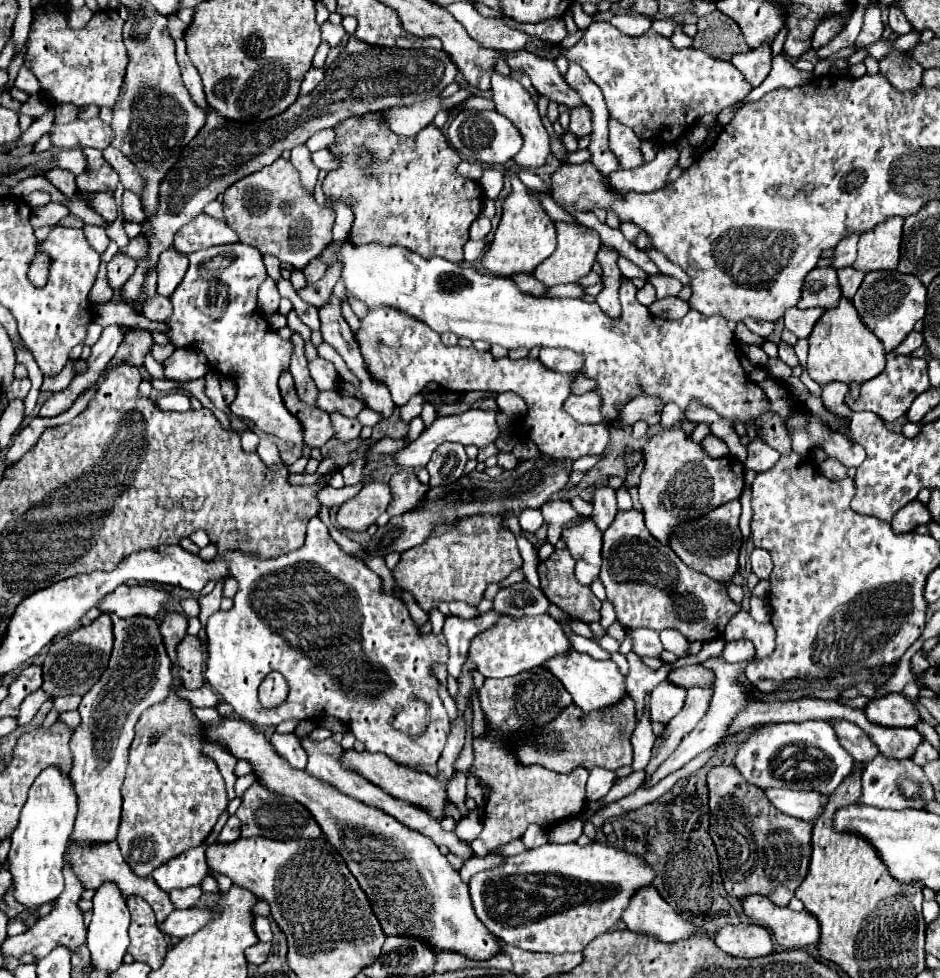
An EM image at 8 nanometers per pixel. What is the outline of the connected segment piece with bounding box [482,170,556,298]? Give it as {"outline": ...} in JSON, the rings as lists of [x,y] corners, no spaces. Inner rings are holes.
{"outline":[[[504,170],[504,174],[510,176],[512,194],[504,200],[502,220],[494,232],[494,240],[490,242],[490,246],[482,256],[482,266],[490,274],[504,276],[504,278],[512,278],[514,274],[522,274],[522,272],[530,274],[530,276],[514,276],[514,280],[518,288],[522,288],[522,292],[540,298],[540,296],[546,296],[548,288],[542,282],[538,282],[532,276],[532,272],[556,250],[556,228],[554,228],[554,222],[548,218],[548,214],[540,208],[538,200],[528,196],[528,188],[520,182],[518,174],[514,170]]]}

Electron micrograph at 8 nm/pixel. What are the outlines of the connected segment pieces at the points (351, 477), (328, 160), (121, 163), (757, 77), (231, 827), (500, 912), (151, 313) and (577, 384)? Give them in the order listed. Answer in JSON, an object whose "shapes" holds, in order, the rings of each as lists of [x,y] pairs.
{"shapes":[[[[356,458],[354,462],[346,464],[340,472],[344,476],[344,484],[350,486],[350,484],[358,484],[362,480],[362,472],[364,472],[364,466],[366,466],[366,458]]],[[[324,148],[324,150],[318,150],[318,152],[314,152],[312,154],[312,162],[314,162],[314,166],[318,166],[318,168],[322,168],[322,170],[334,170],[336,166],[338,166],[338,162],[334,160],[334,156]]],[[[112,146],[104,148],[102,154],[104,154],[104,158],[106,158],[108,162],[114,164],[114,170],[120,174],[120,182],[124,184],[124,188],[138,194],[138,188],[140,188],[142,182],[138,180],[138,174],[134,172],[134,164],[130,164],[128,158],[126,158],[120,150],[116,150],[116,148],[112,148]]],[[[768,42],[760,44],[756,50],[738,54],[732,58],[732,64],[742,72],[750,86],[760,86],[772,68],[772,48]]],[[[230,816],[218,836],[218,842],[234,842],[238,838],[240,838],[240,820],[238,820],[238,816]]],[[[594,840],[590,842],[588,846],[578,846],[578,844],[544,844],[536,850],[530,850],[530,852],[522,852],[518,856],[512,856],[506,860],[504,866],[496,868],[496,870],[486,870],[486,872],[478,872],[476,876],[472,876],[470,880],[470,896],[472,896],[472,904],[474,904],[474,910],[476,910],[476,916],[484,922],[484,926],[494,934],[498,936],[500,940],[512,944],[512,946],[518,946],[522,950],[530,950],[530,952],[548,952],[548,954],[564,954],[564,952],[582,952],[590,940],[594,940],[596,936],[608,932],[622,916],[622,912],[628,908],[630,904],[630,898],[644,886],[650,886],[652,882],[656,880],[656,870],[652,864],[648,864],[642,856],[638,854],[632,854],[632,852],[626,852],[626,850],[620,850],[616,846],[610,846],[606,842],[600,842],[600,840]]],[[[154,296],[154,300],[150,300],[150,304],[146,304],[146,308],[142,310],[142,314],[150,320],[156,320],[156,322],[166,322],[172,314],[172,302],[170,298],[164,298],[164,296]]],[[[579,374],[571,384],[572,394],[581,395],[590,391],[594,391],[596,382],[586,378],[584,375]]]]}

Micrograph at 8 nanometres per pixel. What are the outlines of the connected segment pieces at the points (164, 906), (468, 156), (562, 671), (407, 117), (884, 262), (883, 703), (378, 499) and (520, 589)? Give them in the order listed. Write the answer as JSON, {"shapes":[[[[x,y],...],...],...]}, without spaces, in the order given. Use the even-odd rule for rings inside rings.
{"shapes":[[[[72,842],[68,846],[64,858],[68,860],[72,872],[78,876],[78,880],[84,884],[84,888],[98,888],[98,884],[102,884],[106,880],[112,880],[112,882],[118,884],[118,888],[124,896],[130,896],[130,894],[142,896],[152,906],[152,910],[156,912],[158,927],[164,924],[168,914],[174,910],[168,894],[162,892],[162,888],[158,888],[158,884],[154,884],[152,878],[140,878],[130,870],[130,866],[126,866],[116,842],[106,842],[106,844],[78,844],[78,842]]],[[[480,110],[458,112],[450,122],[448,140],[462,160],[484,164],[506,164],[522,148],[520,132],[506,116],[498,112],[480,112]]],[[[574,650],[566,656],[554,656],[554,658],[546,660],[544,666],[550,672],[554,672],[554,676],[558,676],[558,680],[562,680],[562,684],[570,692],[574,704],[578,708],[582,708],[584,712],[612,708],[612,706],[624,702],[624,698],[628,696],[626,676],[618,670],[618,666],[612,660],[594,660],[594,658],[584,656]]],[[[436,96],[434,100],[426,100],[422,104],[412,104],[412,106],[398,106],[398,108],[388,108],[388,126],[400,134],[400,136],[416,136],[422,126],[428,126],[436,112],[450,108],[448,98]]],[[[894,216],[874,226],[874,230],[864,232],[858,242],[858,258],[854,262],[854,268],[862,272],[894,270],[900,258],[902,226],[904,218]]],[[[888,694],[884,698],[872,700],[864,708],[868,720],[880,726],[890,726],[890,728],[910,728],[916,726],[922,718],[914,702],[904,698],[902,694]]],[[[382,482],[366,484],[354,498],[346,500],[338,508],[338,524],[344,530],[366,530],[386,512],[390,504],[390,488]]],[[[522,580],[512,586],[500,588],[492,600],[492,610],[510,614],[510,616],[546,614],[548,598],[542,594],[542,590],[538,590],[530,582]]]]}

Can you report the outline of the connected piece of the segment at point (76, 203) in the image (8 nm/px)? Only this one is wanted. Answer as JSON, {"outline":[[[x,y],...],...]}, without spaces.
{"outline":[[[72,198],[72,204],[70,204],[70,213],[81,218],[85,224],[97,225],[106,227],[109,225],[99,214],[96,214],[91,208],[82,204],[80,200],[74,200]]]}

